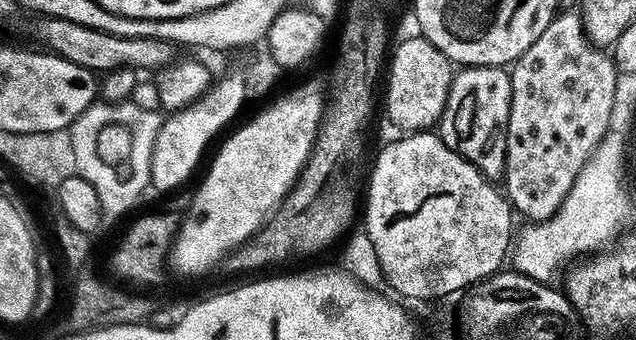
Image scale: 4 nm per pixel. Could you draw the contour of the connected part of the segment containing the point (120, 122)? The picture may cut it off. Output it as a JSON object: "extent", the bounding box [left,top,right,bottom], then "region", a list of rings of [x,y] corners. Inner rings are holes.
{"extent":[69,102,163,220],"region":[[[125,102],[93,105],[72,125],[69,133],[76,157],[76,173],[94,186],[100,211],[105,219],[118,220],[124,217],[145,190],[151,187],[154,146],[157,144],[163,121],[163,115],[159,111],[144,110],[133,102]]]}

